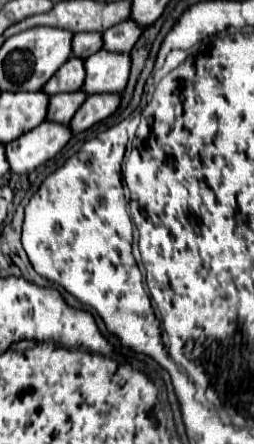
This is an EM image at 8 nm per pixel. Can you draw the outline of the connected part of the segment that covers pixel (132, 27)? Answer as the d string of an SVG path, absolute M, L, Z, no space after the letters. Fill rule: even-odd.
M126 19L114 27L110 27L106 33L102 33L104 37L104 49L108 51L132 51L132 47L136 45L136 41L140 39L140 35L144 33L144 27L138 25L134 19Z

